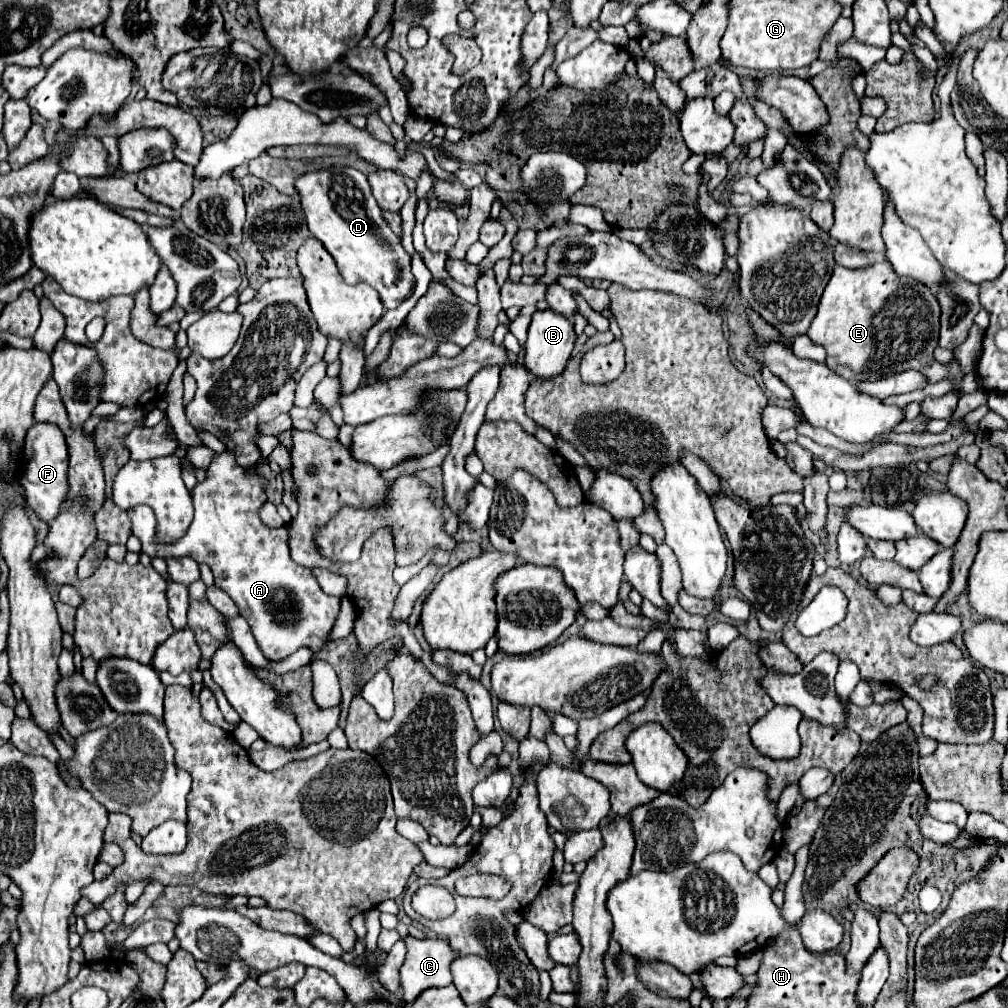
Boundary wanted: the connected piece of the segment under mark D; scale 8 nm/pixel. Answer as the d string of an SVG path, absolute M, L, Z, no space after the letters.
M332 165L320 171L308 171L296 179L296 191L306 215L310 233L322 241L326 251L338 263L346 283L364 281L372 285L386 309L396 309L414 291L414 275L410 271L410 257L402 241L392 233L382 217L366 177L352 167Z

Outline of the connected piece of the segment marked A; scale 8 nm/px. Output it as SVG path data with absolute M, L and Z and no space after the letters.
M226 447L226 451L216 453L206 469L206 481L198 483L192 491L192 501L194 501L194 521L184 533L184 537L176 539L176 543L168 543L170 547L160 547L156 543L156 517L154 511L146 505L132 507L128 511L132 519L132 535L140 537L142 541L142 551L150 557L192 557L198 563L208 563L212 573L214 573L214 583L222 587L236 603L238 613L248 621L252 635L264 653L266 659L270 661L282 661L288 655L296 653L300 647L310 647L312 655L318 657L320 651L324 651L330 643L330 633L334 627L334 621L340 611L340 597L330 597L326 595L312 571L306 567L296 565L290 559L290 549L288 549L288 531L286 527L280 529L270 529L266 527L260 517L258 509L266 503L266 479L258 475L256 469L244 469L236 463L236 455L232 449Z

